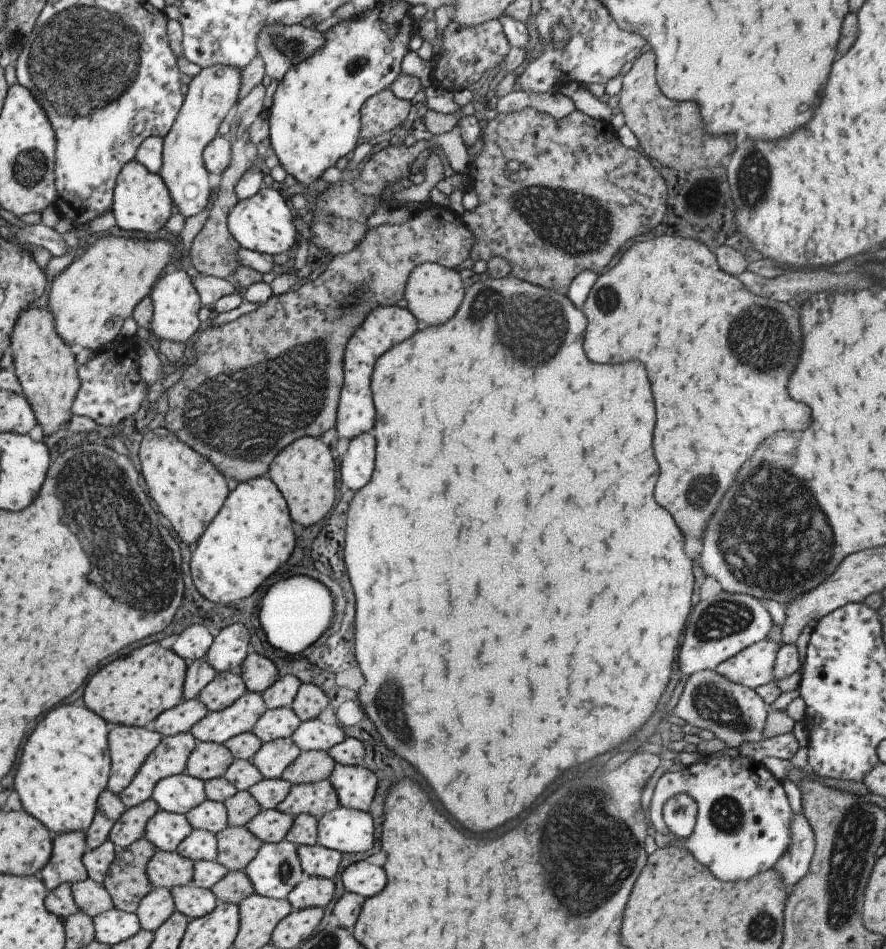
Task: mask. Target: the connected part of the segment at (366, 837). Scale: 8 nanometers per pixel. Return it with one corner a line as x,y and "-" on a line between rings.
337,805
317,819
316,844
342,852
365,852
373,844
373,824
367,811

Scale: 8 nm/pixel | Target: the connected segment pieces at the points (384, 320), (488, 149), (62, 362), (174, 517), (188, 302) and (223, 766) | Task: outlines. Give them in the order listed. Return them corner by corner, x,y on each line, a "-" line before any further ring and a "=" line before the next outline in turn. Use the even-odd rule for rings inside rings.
397,305
376,306
363,317
361,324
352,332
342,352
342,383
338,394
338,405
334,422
338,438
353,438
367,432
373,426
373,404
369,392
369,376
377,356
381,356
393,344
409,338
417,328
415,318
406,308
=
531,107
510,113
497,113
493,119
481,123
480,141
481,148
479,148
477,154
472,157
469,156
466,169
470,180
469,185
475,191
478,200
477,206
473,210
464,210
462,214
457,214
468,231
474,234
474,243
468,254
468,258
473,262
476,260
487,262
493,256
503,256
510,266
510,272
507,275
513,275
529,284
565,295
571,279
575,278
576,274
579,274
582,270
591,270
591,272
597,272
597,274
603,272
605,266
609,264
609,260
613,258
613,254
627,248
627,240
651,230
655,224
661,222
661,218
665,214
667,191
665,184
663,184
663,177
651,166
649,158
637,148
630,149
623,146
609,123
587,116
577,109
561,118
559,124
548,113
542,113
-
509,162
517,162
519,167
523,168
519,171
521,175
513,173
507,168
=
33,304
20,312
9,340
14,374
22,395
27,399
43,436
51,434
68,421
73,399
80,387
75,350
56,333
52,312
47,307
34,307
=
165,427
145,430
138,447
139,472
145,480
147,492
157,510
169,520
177,538
183,544
195,542
213,520
228,495
225,477
221,476
209,460
183,444
=
172,269
154,281
147,295
152,302
152,317
148,329
155,334
157,340
165,339
171,342
184,343
197,332
199,320
199,297
192,280
184,269
=
197,742
188,754
184,773
202,781
223,777
232,759
232,754
222,744

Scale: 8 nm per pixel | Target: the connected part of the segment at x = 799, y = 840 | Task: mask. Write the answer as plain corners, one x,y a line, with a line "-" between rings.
803,814
790,816
788,831
788,845
773,866
781,875
786,892
805,874
814,849
812,830

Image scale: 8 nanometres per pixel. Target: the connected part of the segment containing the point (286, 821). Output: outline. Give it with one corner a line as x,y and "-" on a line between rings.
276,808
261,809
244,824
244,827
253,833
260,843
278,843
284,839
292,819
288,814
279,812

